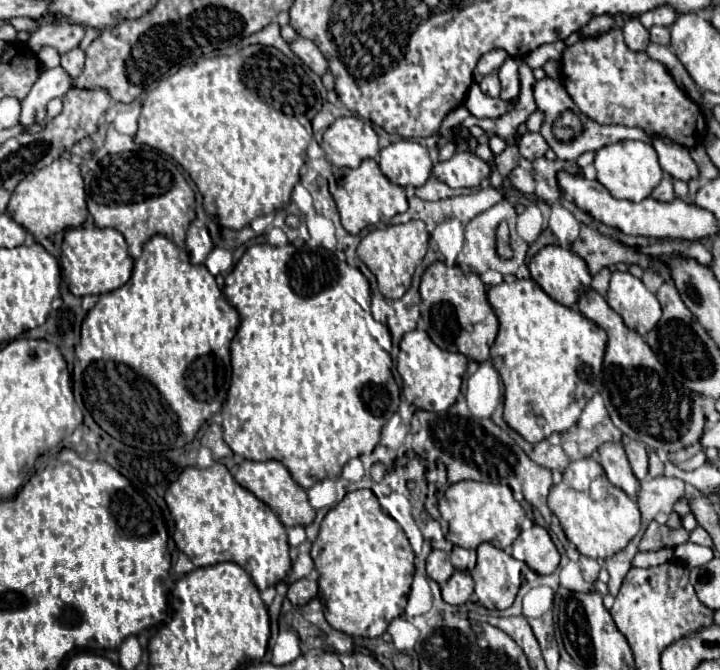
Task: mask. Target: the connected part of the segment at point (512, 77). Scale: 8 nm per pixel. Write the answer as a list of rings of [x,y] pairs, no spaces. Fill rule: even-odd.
[[[507,58],[505,64],[499,68],[499,80],[501,80],[501,100],[511,102],[519,96],[519,60]]]

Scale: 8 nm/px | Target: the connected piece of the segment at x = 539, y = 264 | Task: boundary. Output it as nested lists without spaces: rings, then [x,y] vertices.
[[[545,246],[529,264],[531,270],[531,278],[557,302],[561,302],[563,306],[575,308],[581,294],[589,290],[591,286],[591,274],[587,270],[587,264],[583,262],[583,258],[579,258],[575,252],[571,252],[569,248],[561,248],[561,246]]]

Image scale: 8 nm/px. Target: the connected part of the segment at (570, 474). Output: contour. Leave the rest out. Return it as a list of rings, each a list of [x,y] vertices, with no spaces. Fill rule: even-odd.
[[[593,458],[575,460],[565,468],[563,480],[551,488],[549,508],[559,518],[569,542],[573,542],[583,556],[595,560],[605,560],[621,552],[641,526],[637,504],[623,494],[623,490],[611,486],[601,464]]]

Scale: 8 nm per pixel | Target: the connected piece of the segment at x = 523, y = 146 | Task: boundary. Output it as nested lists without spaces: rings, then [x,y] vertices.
[[[533,132],[523,134],[523,136],[519,138],[517,146],[519,146],[521,158],[525,158],[525,160],[529,160],[529,162],[545,156],[545,152],[547,152],[547,148],[549,148],[547,142],[545,142],[545,138],[543,138],[541,134],[533,134]]]

